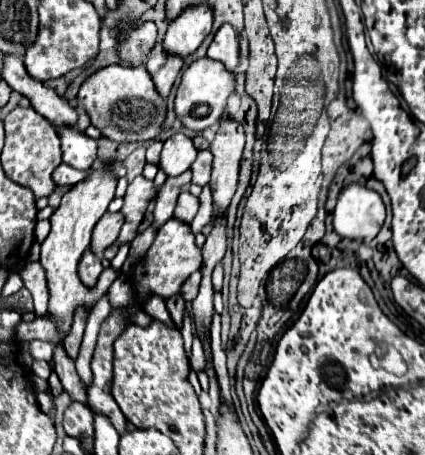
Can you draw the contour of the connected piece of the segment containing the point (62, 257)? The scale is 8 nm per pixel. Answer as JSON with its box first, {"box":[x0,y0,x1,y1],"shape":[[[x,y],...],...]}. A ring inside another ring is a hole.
{"box":[40,162,121,336],"shape":[[[112,162],[104,164],[102,168],[92,168],[88,178],[74,184],[62,198],[60,206],[54,210],[54,214],[50,216],[52,222],[52,230],[46,236],[46,240],[42,242],[42,254],[40,254],[40,264],[46,270],[46,278],[48,278],[48,290],[50,290],[50,306],[48,312],[50,316],[56,320],[62,336],[68,334],[68,328],[72,324],[72,314],[76,306],[92,306],[94,302],[98,302],[105,294],[112,282],[121,274],[113,267],[103,270],[99,280],[94,288],[86,288],[76,272],[78,260],[84,254],[84,250],[90,244],[90,232],[94,228],[94,224],[100,220],[100,216],[106,212],[110,200],[114,198],[114,190],[116,190],[118,178],[112,172]]]}

